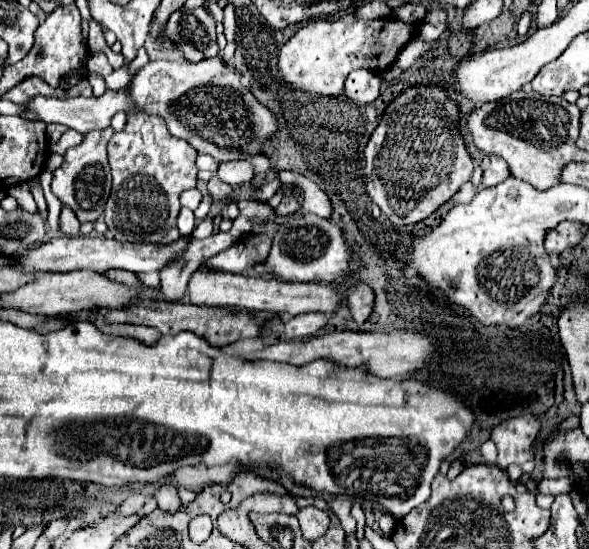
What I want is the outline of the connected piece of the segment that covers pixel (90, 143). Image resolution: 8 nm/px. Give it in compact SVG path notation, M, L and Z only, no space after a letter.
M111 128L103 132L93 130L91 134L85 136L85 140L77 148L67 150L63 164L53 172L53 182L51 182L53 194L61 200L61 204L65 204L75 212L79 222L95 222L105 210L105 202L111 192L111 170L107 164L105 148L111 136L113 136Z

